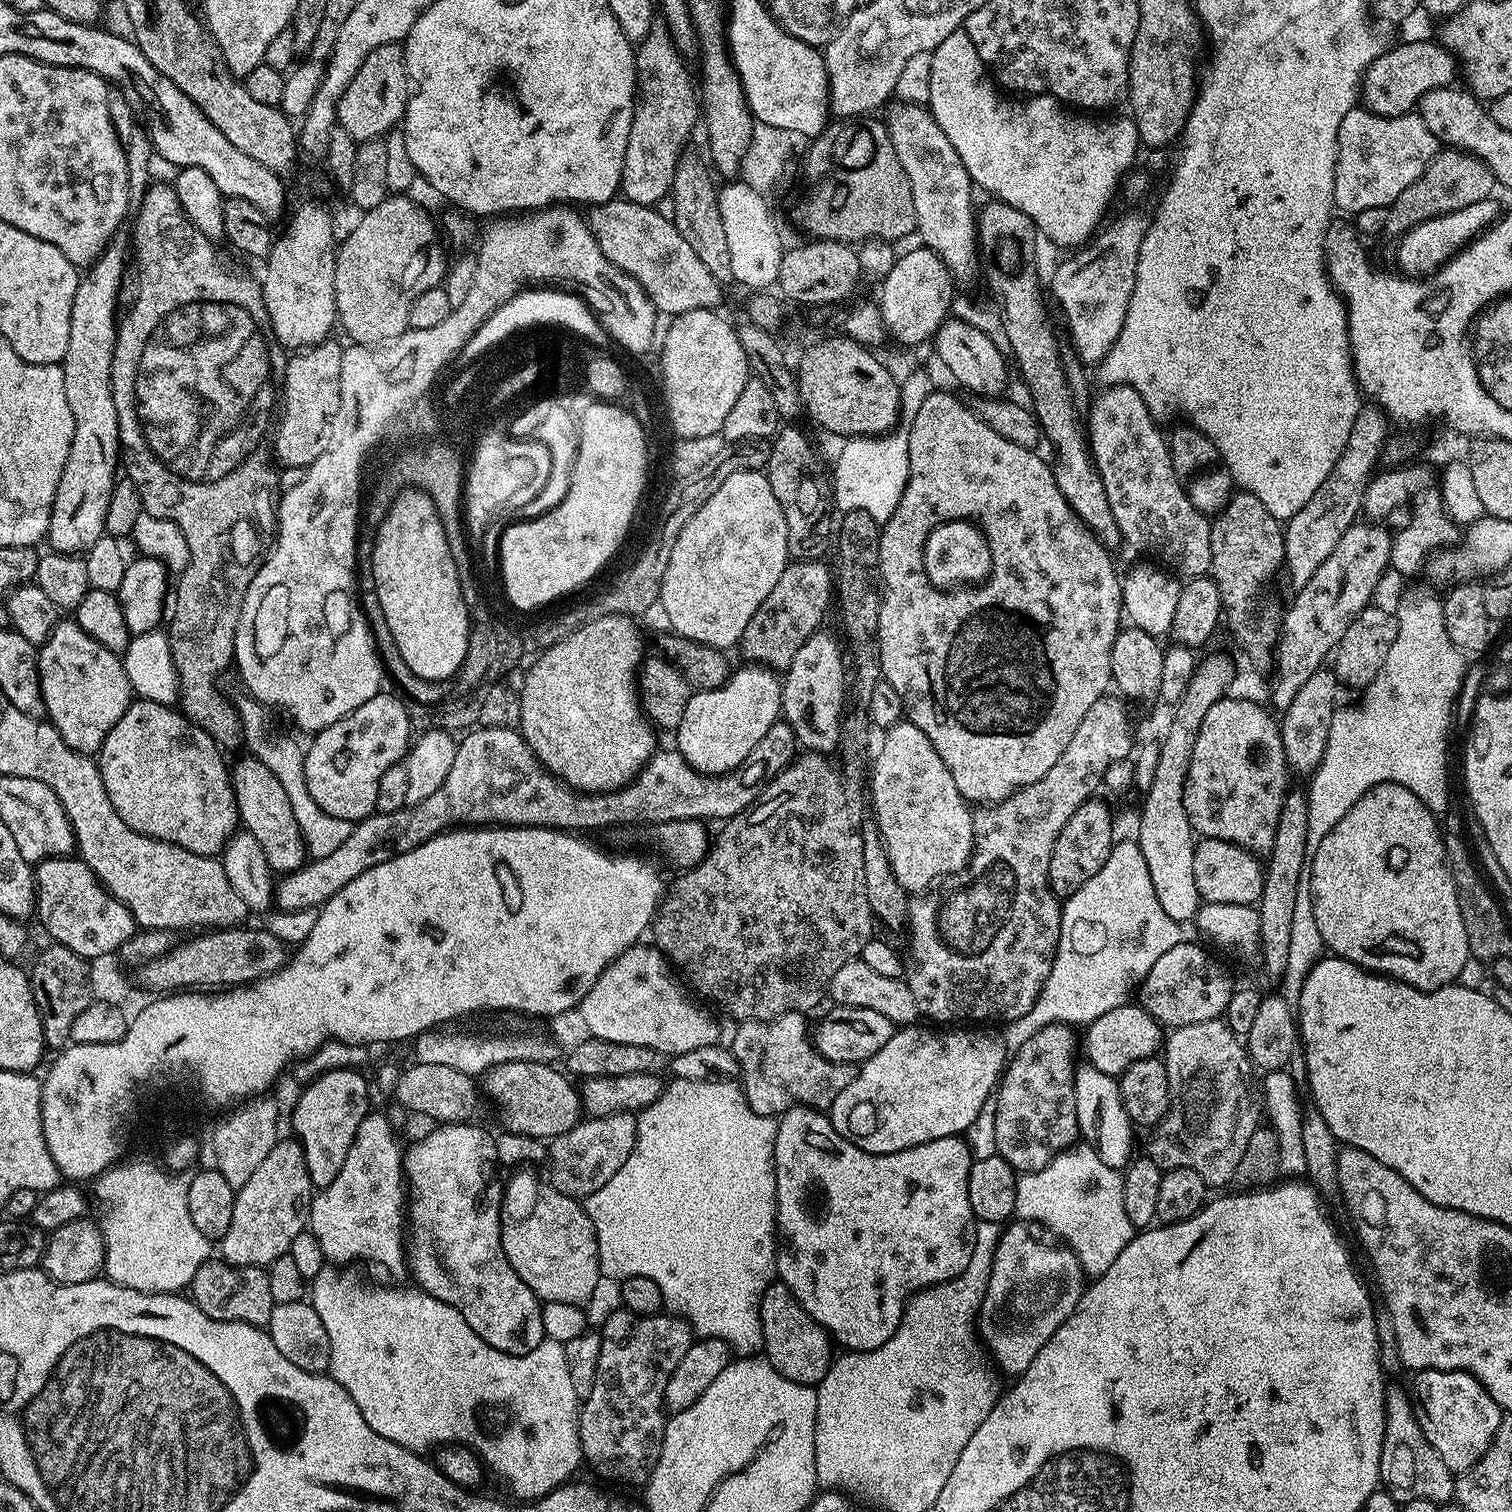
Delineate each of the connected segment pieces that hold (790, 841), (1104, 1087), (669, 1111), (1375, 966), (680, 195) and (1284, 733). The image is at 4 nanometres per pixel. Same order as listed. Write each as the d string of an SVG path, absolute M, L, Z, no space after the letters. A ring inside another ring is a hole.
M860 714L860 716L852 716L843 721L842 724L842 739L838 747L838 755L840 754L840 760L844 763L844 772L836 772L836 768L831 764L827 755L805 751L803 754L797 755L793 759L792 763L786 765L778 775L772 777L767 781L762 788L763 799L759 801L755 806L747 809L743 814L732 817L723 825L724 828L720 833L715 833L714 839L711 841L707 854L704 855L704 859L694 868L689 868L676 881L671 881L670 887L665 891L664 899L661 900L659 908L656 909L656 918L652 922L650 929L650 936L653 936L655 947L659 948L664 953L669 965L673 969L679 970L681 968L684 971L683 979L687 981L689 985L693 984L702 995L708 1000L713 1000L720 1008L725 1008L730 1015L733 1016L733 1021L743 1022L746 1020L773 1020L778 1018L782 1014L790 1014L791 1012L802 1012L805 1014L811 1013L811 1008L816 1008L820 1004L820 999L825 999L828 996L828 987L830 982L834 978L834 974L838 974L838 970L842 970L842 966L846 966L846 962L857 959L859 957L862 946L866 946L868 940L873 939L874 932L872 932L872 922L874 924L874 915L871 910L870 902L867 901L866 886L864 885L863 878L863 848L862 848L862 834L860 833L860 827L866 815L866 760L864 764L864 751L868 748L868 732L870 733L870 721L867 715Z
M1091 1064L1077 1065L1074 1080L1075 1117L1078 1118L1081 1137L1087 1143L1094 1143L1096 1152L1111 1168L1122 1170L1131 1163L1132 1131L1134 1125L1122 1106L1119 1081L1103 1074Z
M673 1079L671 1082L665 1083L664 1093L650 1106L646 1106L644 1111L636 1116L636 1149L630 1154L630 1158L626 1158L626 1162L622 1162L622 1170L618 1170L618 1174L614 1174L614 1178L610 1178L610 1182L606 1182L606 1186L602 1186L602 1190L594 1190L594 1194L590 1194L583 1201L583 1206L588 1211L590 1222L596 1231L596 1241L598 1242L598 1258L600 1259L600 1275L608 1278L613 1276L616 1282L630 1278L631 1276L641 1276L642 1278L650 1278L650 1282L654 1282L662 1294L664 1299L664 1308L673 1316L680 1316L687 1320L689 1326L692 1327L693 1333L697 1337L718 1338L722 1342L726 1342L732 1347L733 1353L739 1354L741 1357L754 1356L761 1351L764 1335L762 1334L762 1322L760 1321L760 1303L762 1302L762 1294L771 1286L776 1276L776 1167L774 1166L774 1142L776 1141L776 1125L777 1121L770 1116L759 1116L754 1114L754 1110L750 1110L750 1106L744 1097L744 1089L740 1087L736 1080L699 1080L698 1082L690 1082L689 1080Z
M1375 784L1365 796L1358 798L1358 802L1354 802L1354 806L1350 806L1350 810L1338 822L1338 826L1334 826L1334 830L1330 830L1330 834L1326 834L1326 838L1322 838L1322 842L1318 844L1318 850L1311 853L1310 867L1306 872L1306 886L1312 892L1312 909L1314 910L1314 922L1318 926L1318 934L1322 934L1322 942L1325 949L1333 956L1339 956L1342 960L1349 960L1359 966L1365 968L1368 972L1378 972L1381 976L1390 976L1394 980L1400 980L1404 984L1409 984L1415 988L1421 988L1424 992L1432 992L1436 988L1447 988L1449 984L1457 979L1456 976L1470 961L1470 953L1468 950L1468 939L1466 938L1466 926L1462 922L1462 914L1458 906L1458 898L1456 897L1456 883L1452 880L1452 869L1448 866L1448 851L1444 848L1444 838L1442 828L1436 825L1438 820L1437 813L1431 812L1422 801L1418 798L1418 794L1414 794L1410 790L1406 790L1406 786L1398 786L1397 784Z
M692 150L685 151L680 156L672 179L670 201L672 200L673 210L670 214L675 228L693 247L699 261L710 270L710 274L713 274L721 287L728 288L735 280L733 271L730 270L730 248L727 245L726 228L721 220L719 191L708 174L709 169L705 161L702 158L701 160L698 155L692 153Z
M1328 666L1322 667L1314 674L1310 674L1310 679L1303 684L1302 690L1294 694L1294 702L1290 702L1290 706L1283 709L1282 719L1279 721L1280 737L1284 747L1284 757L1293 773L1311 774L1322 762L1322 754L1330 738L1332 715L1338 707L1336 690L1338 683L1333 669Z

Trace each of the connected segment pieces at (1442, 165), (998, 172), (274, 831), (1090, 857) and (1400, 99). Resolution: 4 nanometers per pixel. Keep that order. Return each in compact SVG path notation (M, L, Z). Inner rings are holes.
M1445 147L1437 151L1434 159L1418 178L1418 182L1406 186L1406 190L1398 194L1396 201L1388 205L1388 221L1384 232L1393 238L1399 238L1423 220L1454 210L1462 210L1462 206L1470 206L1473 202L1489 199L1493 195L1492 188L1496 187L1497 182L1492 176L1492 171L1477 156L1461 152L1458 148Z
M963 30L938 42L931 53L927 107L938 126L942 126L942 134L950 138L950 146L958 150L958 158L962 158L962 166L966 166L973 185L977 189L985 188L992 192L988 194L1004 204L1014 206L1014 210L1022 210L1022 214L1034 222L1037 233L1043 239L1045 236L1068 249L1091 241L1101 227L1100 219L1112 195L1115 192L1117 195L1124 177L1129 175L1133 167L1131 164L1136 160L1140 135L1135 120L1091 120L1088 117L1091 115L1069 110L1052 96L1009 98L994 83L989 69L978 58L978 50L974 50L974 42L970 42L970 34Z
M251 754L245 757L245 760L238 761L236 765L233 763L230 768L239 823L258 840L273 873L296 872L306 862L306 851L294 810L286 798L286 790L282 790L278 778L266 770L262 761Z
M1090 798L1070 814L1070 822L1062 826L1058 834L1058 842L1054 842L1054 850L1050 854L1050 870L1048 884L1058 898L1067 898L1081 889L1090 878L1094 877L1107 858L1110 857L1114 836L1112 836L1112 812L1097 798Z
M1408 40L1397 48L1381 51L1378 58L1374 58L1372 65L1364 72L1364 78L1358 93L1363 107L1379 116L1406 116L1419 105L1420 99L1430 90L1446 88L1458 76L1458 61L1451 52L1446 51L1438 42L1431 44L1428 40Z

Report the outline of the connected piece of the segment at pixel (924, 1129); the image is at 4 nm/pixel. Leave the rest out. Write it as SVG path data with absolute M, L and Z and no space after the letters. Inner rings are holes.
M918 1024L897 1029L878 1054L859 1067L846 1089L838 1094L829 1111L832 1125L852 1144L868 1153L894 1153L936 1138L961 1135L976 1120L978 1112L993 1095L1008 1060L1004 1035L984 1026L976 1030L928 1030Z

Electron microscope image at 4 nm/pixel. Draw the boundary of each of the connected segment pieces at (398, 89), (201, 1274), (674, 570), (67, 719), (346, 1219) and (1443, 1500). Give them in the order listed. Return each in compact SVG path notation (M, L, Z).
M400 44L378 46L362 62L358 74L350 78L350 86L342 94L336 107L336 119L339 127L346 130L357 142L362 140L378 140L387 137L403 121L404 112L408 108L410 81L404 49Z
M210 1258L198 1268L188 1290L192 1302L207 1317L216 1321L244 1321L264 1328L274 1306L270 1278L265 1267L248 1266L240 1269L218 1258Z
M741 470L730 474L730 478L726 478L726 482L722 482L722 486L718 486L718 490L702 502L694 518L682 526L682 534L678 534L670 550L670 562L666 562L658 601L659 607L664 607L667 627L679 636L706 646L735 649L746 626L750 626L750 618L754 618L758 606L766 602L770 590L774 590L789 562L786 514L782 506L778 506L774 490L770 490L767 475L760 470Z
M60 618L52 627L47 642L39 645L36 665L40 675L44 711L47 719L62 734L66 746L70 746L75 752L99 753L102 742L106 742L106 734L114 730L118 718L126 714L134 699L132 687L126 678L123 659L117 653L106 650L102 642L94 642L94 638L90 638L90 634L86 634L86 630L82 630L82 626L78 626L75 619Z
M376 1110L369 1111L366 1118L362 1118L362 1126L358 1126L358 1134L354 1134L354 1146L350 1146L350 1154L346 1154L346 1163L343 1164L338 1178L334 1178L334 1182L330 1182L330 1186L319 1189L313 1195L311 1208L308 1211L307 1223L310 1225L310 1231L314 1238L321 1243L324 1251L325 1261L331 1262L336 1266L348 1266L344 1264L352 1264L355 1260L369 1260L372 1264L377 1264L380 1268L385 1268L394 1275L405 1275L406 1272L406 1177L404 1174L404 1152L400 1148L400 1140L396 1137L396 1132L392 1129L392 1124Z
M1392 1386L1385 1387L1384 1390L1384 1437L1382 1438L1382 1458L1380 1459L1380 1484L1383 1491L1390 1494L1390 1498L1397 1500L1401 1506L1414 1502L1415 1500L1429 1500L1438 1506L1443 1506L1453 1499L1456 1495L1456 1481L1457 1477L1446 1466L1446 1462L1442 1462L1442 1458L1438 1454L1438 1450L1434 1450L1434 1446L1430 1446L1430 1442L1426 1442L1426 1434L1422 1434L1422 1426L1418 1426L1416 1421L1416 1411L1412 1408L1412 1398L1407 1391L1404 1392L1400 1388L1392 1388Z

